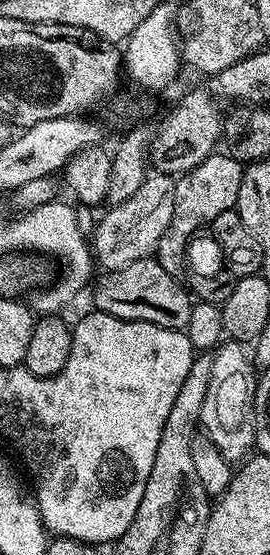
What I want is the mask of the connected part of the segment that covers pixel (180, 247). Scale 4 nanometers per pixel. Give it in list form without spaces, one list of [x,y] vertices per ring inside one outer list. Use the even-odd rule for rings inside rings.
[[[213,152],[209,158],[202,160],[202,164],[198,164],[198,168],[188,170],[176,178],[174,216],[166,232],[162,232],[162,240],[158,240],[158,248],[154,255],[156,262],[162,264],[162,268],[166,268],[170,276],[178,280],[185,277],[188,269],[188,241],[197,237],[205,228],[211,227],[215,218],[222,216],[222,212],[235,207],[243,175],[244,166],[238,159],[227,152]]]

